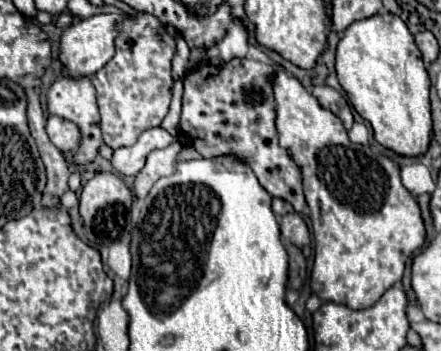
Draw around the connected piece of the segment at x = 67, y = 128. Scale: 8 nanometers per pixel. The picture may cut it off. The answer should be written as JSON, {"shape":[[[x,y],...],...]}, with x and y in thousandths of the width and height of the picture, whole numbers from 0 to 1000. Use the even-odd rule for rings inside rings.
{"shape":[[[113,325],[104,336],[104,376],[109,376],[109,393],[113,405],[150,433],[150,427],[168,427],[177,416],[177,399],[181,399],[181,376],[177,376],[177,359],[136,336],[136,330],[122,330]]]}

